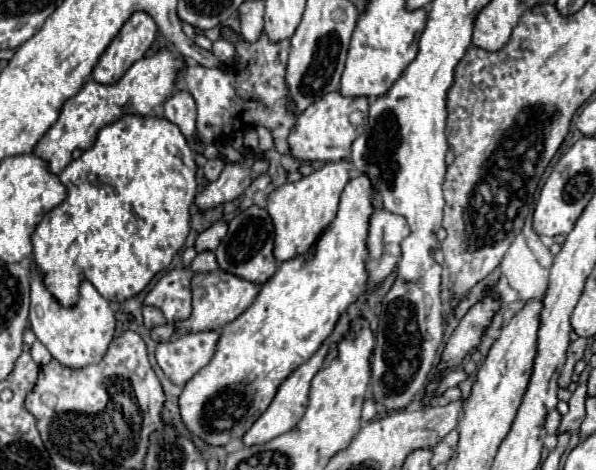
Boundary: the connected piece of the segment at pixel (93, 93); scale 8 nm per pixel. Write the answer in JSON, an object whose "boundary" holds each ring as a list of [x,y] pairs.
{"boundary":[[[160,49],[154,57],[144,57],[136,61],[126,75],[114,85],[100,85],[90,79],[78,95],[64,101],[58,121],[46,131],[46,135],[36,143],[34,155],[48,163],[48,171],[58,175],[72,161],[74,149],[88,149],[96,141],[98,131],[104,125],[116,123],[122,115],[152,115],[176,87],[178,71],[184,67],[184,61],[170,49]]]}

